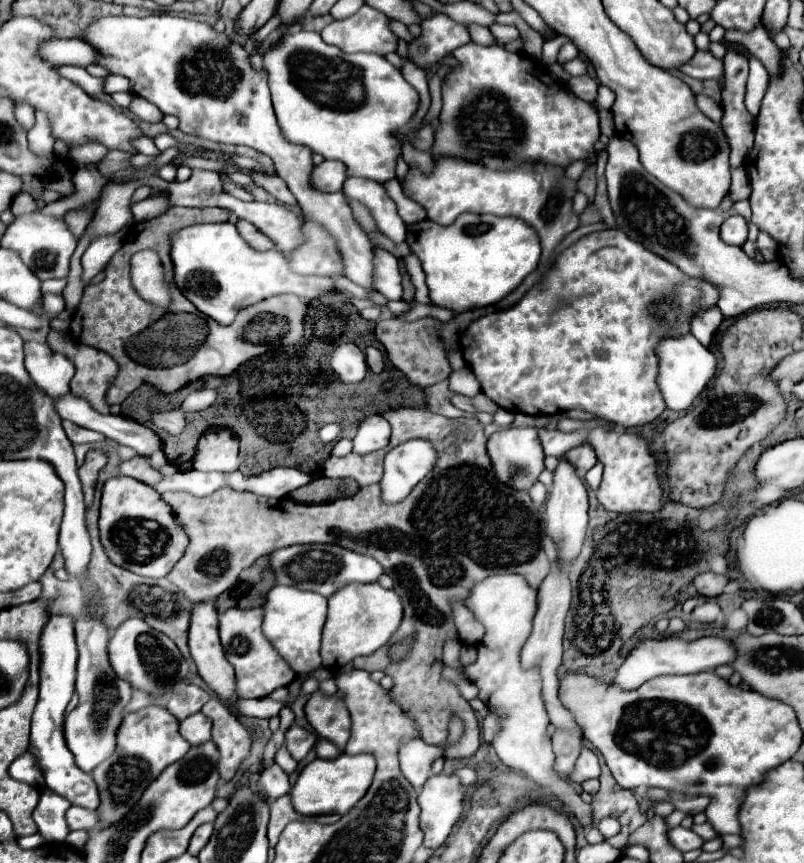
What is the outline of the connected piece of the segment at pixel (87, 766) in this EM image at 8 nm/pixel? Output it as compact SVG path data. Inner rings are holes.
M80 616L74 620L74 630L78 642L76 690L80 692L80 702L66 716L64 736L78 768L90 774L102 760L110 758L116 748L116 732L124 718L124 706L130 702L132 688L112 672L112 666L108 662L106 644L110 638L110 628L98 620Z

